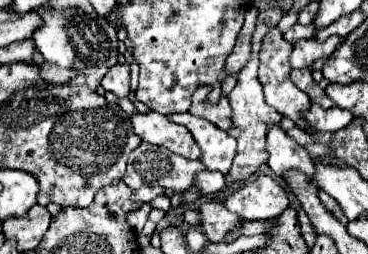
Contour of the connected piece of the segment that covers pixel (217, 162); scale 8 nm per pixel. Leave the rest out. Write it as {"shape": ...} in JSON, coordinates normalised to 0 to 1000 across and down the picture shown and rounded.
{"shape":[[[478,445],[478,453],[462,453],[462,469],[473,469],[473,484],[500,492],[522,524],[522,539],[533,547],[549,594],[543,634],[560,650],[560,665],[598,673],[598,681],[625,673],[630,626],[641,610],[636,539],[625,539],[614,516],[592,508],[571,476],[527,461],[516,445]]]}

